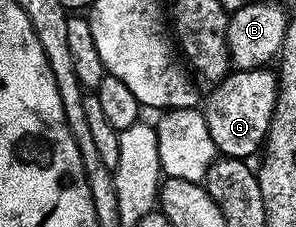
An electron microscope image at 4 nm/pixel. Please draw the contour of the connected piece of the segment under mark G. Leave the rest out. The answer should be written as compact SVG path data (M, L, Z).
M234 68L224 80L212 86L213 94L203 101L203 112L211 143L215 143L221 157L252 158L252 153L262 148L269 135L271 119L277 106L279 77L272 68Z

